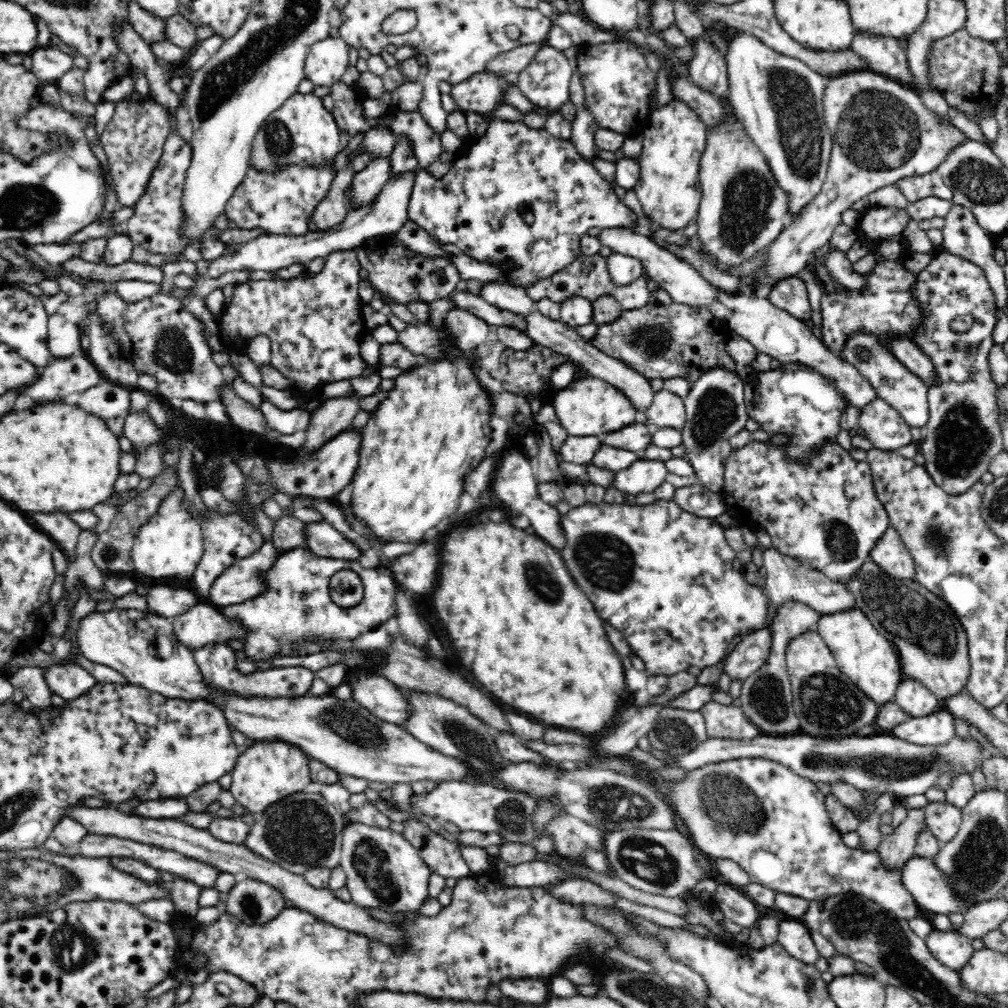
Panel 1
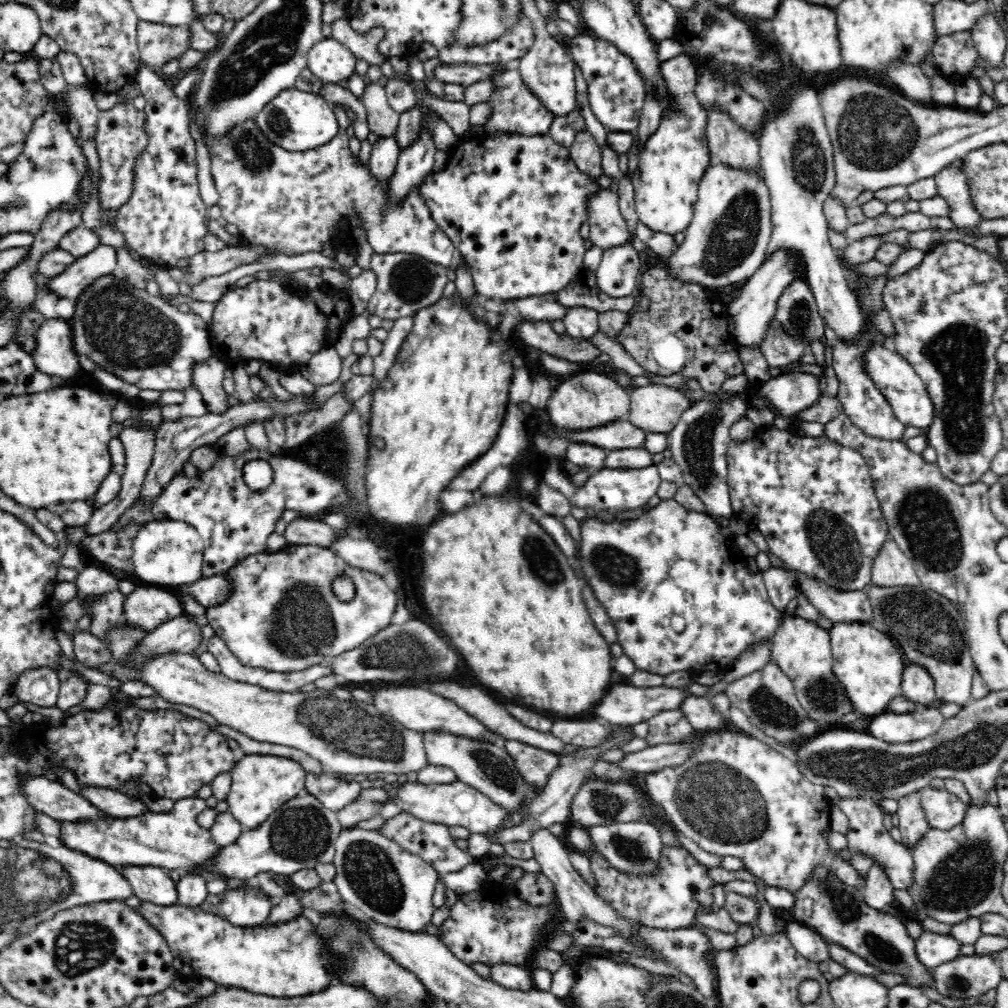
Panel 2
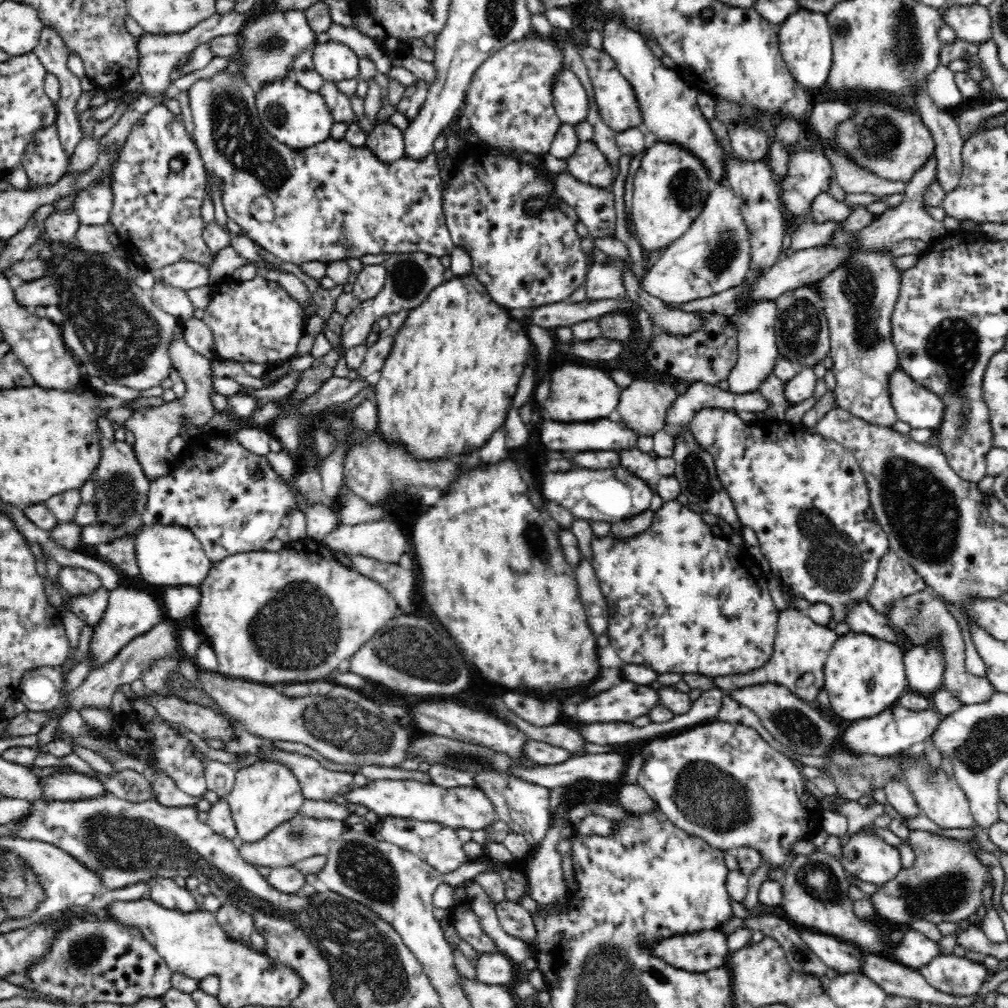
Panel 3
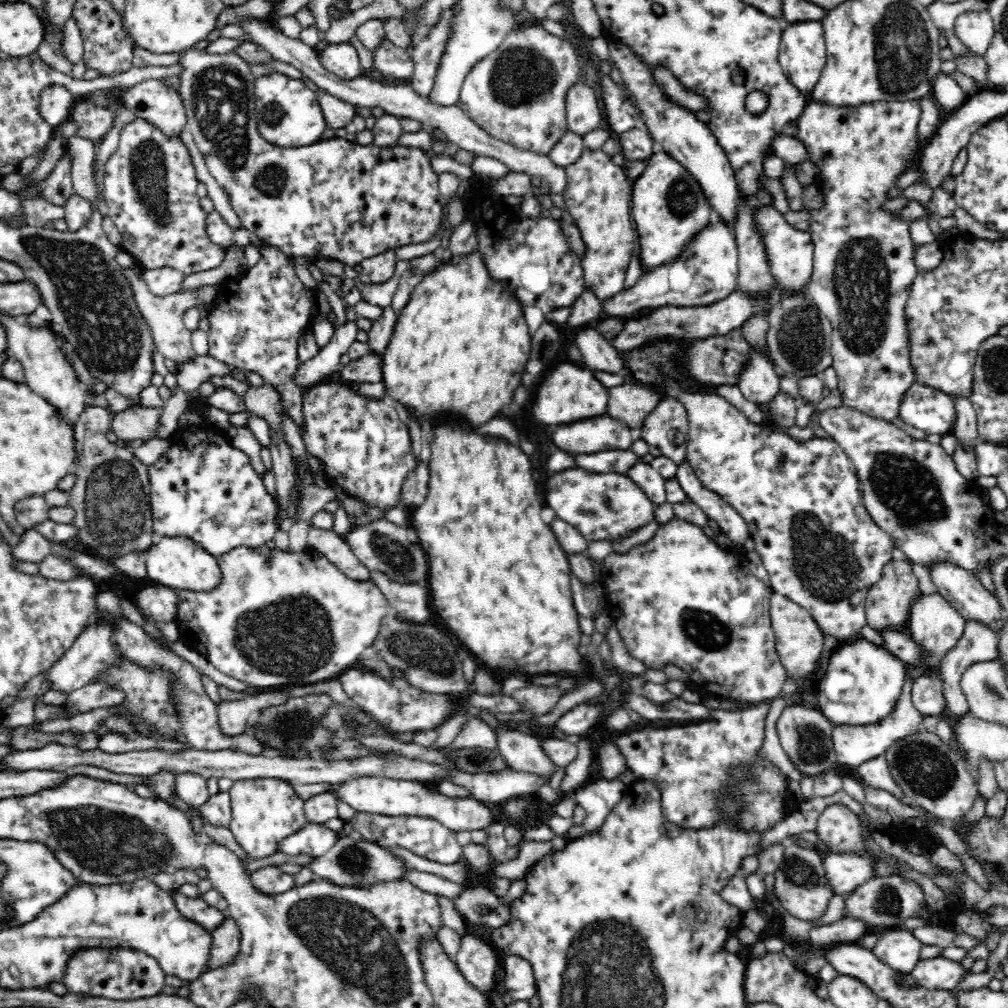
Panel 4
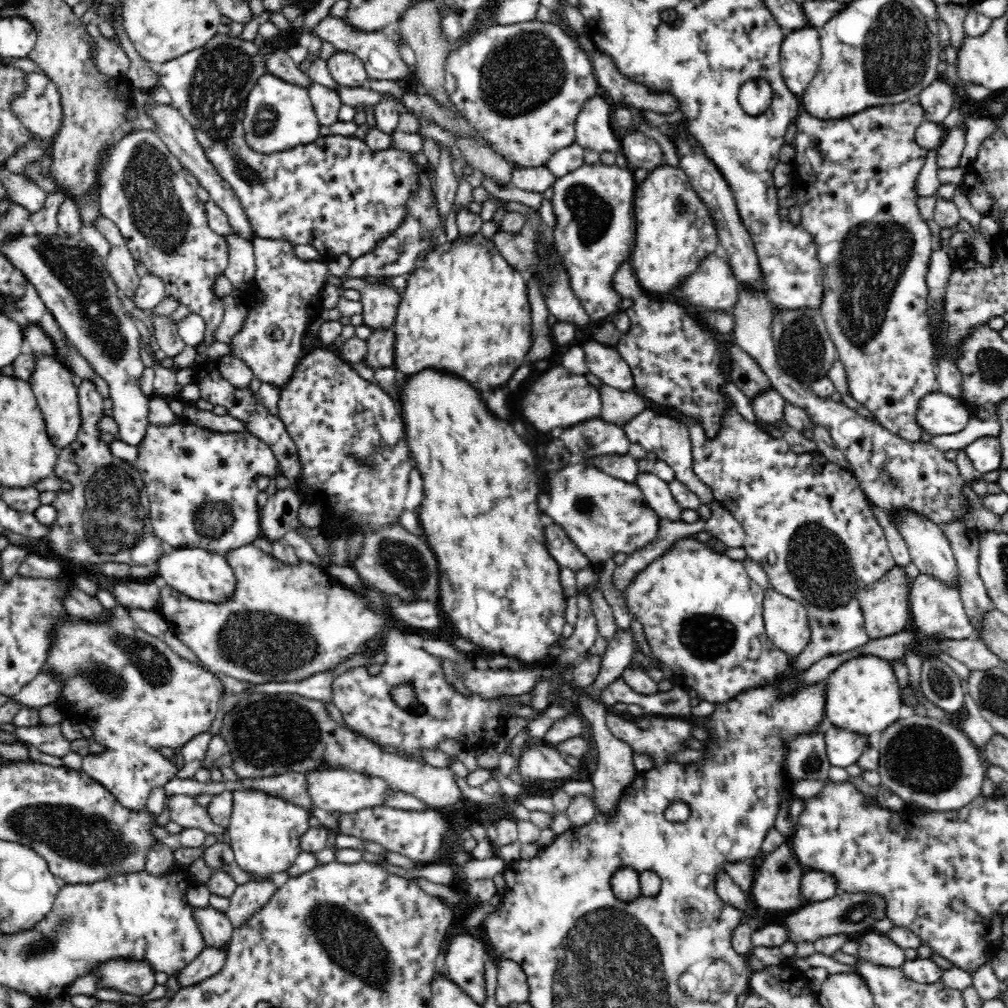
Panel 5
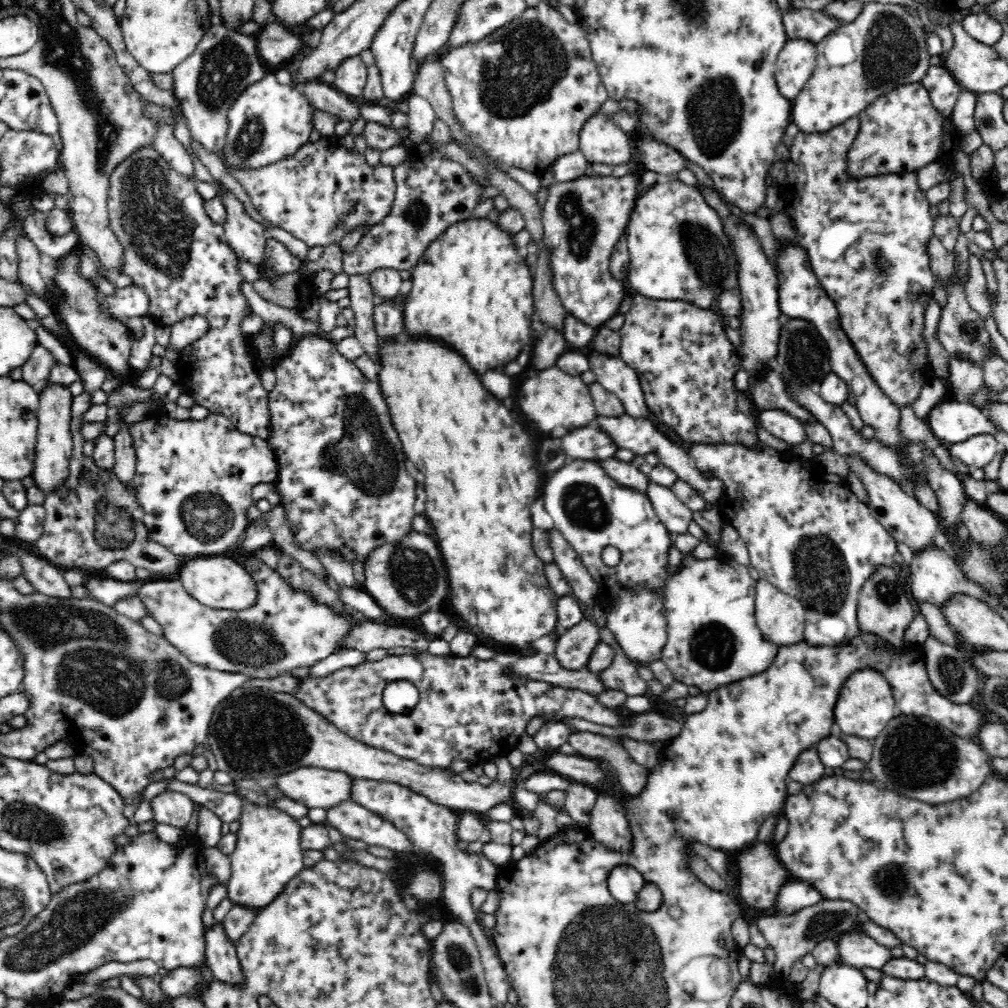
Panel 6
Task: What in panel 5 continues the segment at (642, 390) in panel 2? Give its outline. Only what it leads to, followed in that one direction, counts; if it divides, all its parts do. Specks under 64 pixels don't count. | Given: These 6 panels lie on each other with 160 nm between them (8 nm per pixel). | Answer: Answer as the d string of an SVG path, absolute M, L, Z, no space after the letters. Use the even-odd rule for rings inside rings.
M600 386L602 408L600 416L614 424L626 424L646 410L645 398L633 391L620 391L613 386Z

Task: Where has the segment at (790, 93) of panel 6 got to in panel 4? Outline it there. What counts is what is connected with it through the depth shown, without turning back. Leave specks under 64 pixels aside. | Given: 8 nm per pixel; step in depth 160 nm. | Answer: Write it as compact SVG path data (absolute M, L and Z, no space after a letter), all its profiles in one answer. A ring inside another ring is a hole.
M812 20L794 22L783 29L779 44L779 63L786 73L787 79L804 93L810 94L827 61L826 41L821 21Z

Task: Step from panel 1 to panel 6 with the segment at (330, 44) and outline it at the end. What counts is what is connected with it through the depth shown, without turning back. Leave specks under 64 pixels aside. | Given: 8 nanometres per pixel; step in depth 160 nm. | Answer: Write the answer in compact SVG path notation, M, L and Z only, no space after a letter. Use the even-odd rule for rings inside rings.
M360 56L344 58L335 70L332 86L350 98L360 98L367 82L367 68Z

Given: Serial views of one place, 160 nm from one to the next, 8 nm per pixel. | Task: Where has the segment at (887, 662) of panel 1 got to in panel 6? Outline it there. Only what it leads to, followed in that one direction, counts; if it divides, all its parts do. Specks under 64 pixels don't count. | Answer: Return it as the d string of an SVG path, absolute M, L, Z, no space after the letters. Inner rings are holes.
M870 667L852 672L848 682L840 688L836 700L833 713L837 733L874 740L896 716L897 704L890 683L880 671Z

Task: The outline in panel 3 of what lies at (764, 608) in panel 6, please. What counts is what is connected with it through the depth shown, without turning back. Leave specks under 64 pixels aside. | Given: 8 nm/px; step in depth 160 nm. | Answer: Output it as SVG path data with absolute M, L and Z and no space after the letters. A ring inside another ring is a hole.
M795 608L780 611L778 626L774 641L774 651L769 662L758 668L740 675L716 676L712 678L716 687L723 690L744 688L762 682L776 682L789 688L796 696L806 702L816 702L818 694L825 688L824 668L834 643L839 638L834 629L820 626L812 622L806 612Z

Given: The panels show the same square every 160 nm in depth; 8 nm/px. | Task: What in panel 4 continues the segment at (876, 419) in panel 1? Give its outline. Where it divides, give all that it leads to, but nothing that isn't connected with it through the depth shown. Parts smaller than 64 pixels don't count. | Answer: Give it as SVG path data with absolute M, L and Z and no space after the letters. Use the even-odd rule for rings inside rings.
M811 100L796 121L797 138L810 153L810 161L822 168L814 184L822 191L823 207L812 211L809 233L814 246L812 278L805 293L832 325L831 366L838 377L842 402L872 418L894 420L905 393L912 388L914 369L908 355L908 329L904 306L910 294L912 280L919 270L915 265L915 251L908 231L908 221L896 219L894 213L884 212L880 206L888 191L895 187L900 175L914 168L924 145L917 142L921 118L919 100L874 101L856 107L834 107Z

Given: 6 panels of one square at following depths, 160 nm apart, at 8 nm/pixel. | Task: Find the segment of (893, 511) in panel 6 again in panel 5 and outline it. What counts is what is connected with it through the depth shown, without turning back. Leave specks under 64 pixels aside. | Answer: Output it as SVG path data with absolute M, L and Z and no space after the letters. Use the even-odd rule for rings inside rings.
M904 511L897 520L897 531L904 537L910 549L912 562L918 567L920 574L930 575L938 581L942 581L947 588L953 588L960 592L961 578L960 571L954 556L954 551L951 549L950 541L946 535L942 533L940 526L926 519L926 517L918 517L914 513Z

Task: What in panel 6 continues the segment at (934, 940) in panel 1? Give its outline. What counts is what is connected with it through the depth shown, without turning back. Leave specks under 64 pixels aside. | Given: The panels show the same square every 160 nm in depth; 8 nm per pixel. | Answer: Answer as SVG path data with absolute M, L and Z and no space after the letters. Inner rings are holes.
M860 931L846 933L836 941L840 953L839 957L846 965L853 966L859 970L864 968L864 966L868 966L868 968L882 969L883 966L893 958L890 948L883 944L878 944L876 940Z

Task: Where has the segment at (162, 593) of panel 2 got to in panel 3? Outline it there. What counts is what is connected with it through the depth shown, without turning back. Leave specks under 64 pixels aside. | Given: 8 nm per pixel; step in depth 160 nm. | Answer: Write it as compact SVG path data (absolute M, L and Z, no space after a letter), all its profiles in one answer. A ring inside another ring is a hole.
M130 580L127 582L122 588L110 591L110 604L106 608L106 614L100 620L98 628L94 630L90 651L96 657L98 667L113 660L128 642L149 632L155 625L166 619L166 611L164 611L164 604L162 604L158 591L142 592L142 590L135 590L130 587Z

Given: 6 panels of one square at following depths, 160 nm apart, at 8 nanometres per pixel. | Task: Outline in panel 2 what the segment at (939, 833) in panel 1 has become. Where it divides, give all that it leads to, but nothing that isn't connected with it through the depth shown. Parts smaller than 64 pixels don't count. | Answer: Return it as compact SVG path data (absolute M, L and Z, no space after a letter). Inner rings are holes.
M927 786L923 788L918 797L921 799L921 807L924 816L931 828L947 831L963 822L968 806L950 792L935 790Z

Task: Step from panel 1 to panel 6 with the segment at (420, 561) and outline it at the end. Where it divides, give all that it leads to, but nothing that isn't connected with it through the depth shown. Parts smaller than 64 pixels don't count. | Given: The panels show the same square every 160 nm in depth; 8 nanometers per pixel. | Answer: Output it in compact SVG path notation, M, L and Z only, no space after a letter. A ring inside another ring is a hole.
M239 549L231 550L232 560L240 563L256 583L256 603L244 611L228 611L227 609L214 609L202 605L188 594L180 581L174 582L148 582L140 584L138 597L146 605L150 617L154 618L164 629L164 636L173 644L181 654L184 654L192 663L216 671L232 672L250 678L276 678L284 674L292 675L295 669L310 668L334 654L344 650L346 636L350 636L352 628L364 620L358 611L330 607L314 599L314 594L300 589L292 589L286 584L288 579L266 565L264 561L253 554L242 554Z

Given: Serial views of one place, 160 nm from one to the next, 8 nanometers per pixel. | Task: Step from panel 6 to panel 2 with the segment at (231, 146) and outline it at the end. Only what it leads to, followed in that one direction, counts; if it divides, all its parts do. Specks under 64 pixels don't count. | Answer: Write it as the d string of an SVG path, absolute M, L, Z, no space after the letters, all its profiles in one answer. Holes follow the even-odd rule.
M295 86L280 92L271 100L255 120L265 138L288 152L305 152L324 146L338 136L339 124L332 110L320 93L304 92Z

